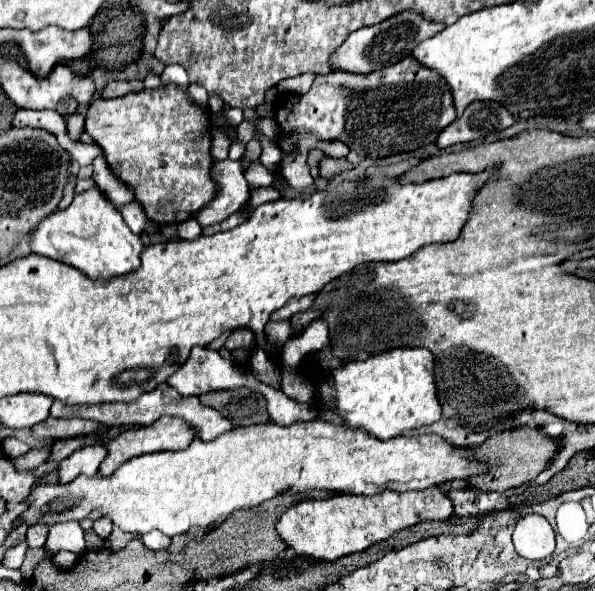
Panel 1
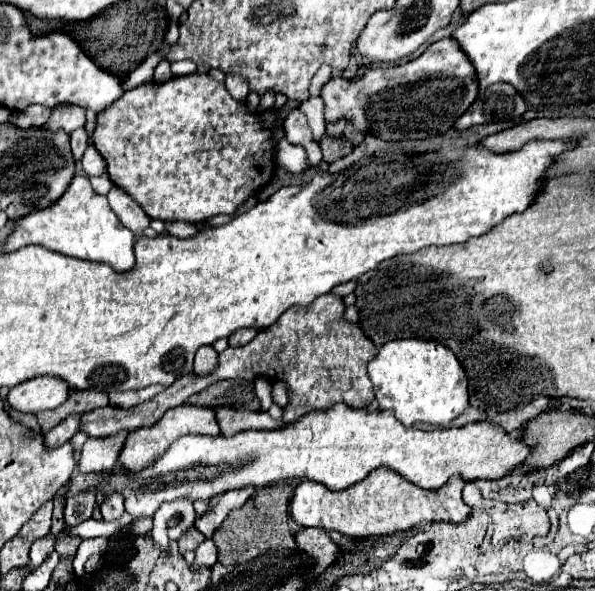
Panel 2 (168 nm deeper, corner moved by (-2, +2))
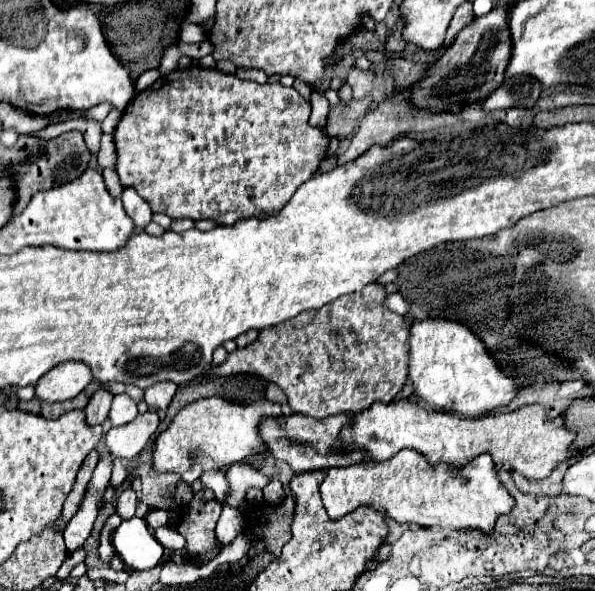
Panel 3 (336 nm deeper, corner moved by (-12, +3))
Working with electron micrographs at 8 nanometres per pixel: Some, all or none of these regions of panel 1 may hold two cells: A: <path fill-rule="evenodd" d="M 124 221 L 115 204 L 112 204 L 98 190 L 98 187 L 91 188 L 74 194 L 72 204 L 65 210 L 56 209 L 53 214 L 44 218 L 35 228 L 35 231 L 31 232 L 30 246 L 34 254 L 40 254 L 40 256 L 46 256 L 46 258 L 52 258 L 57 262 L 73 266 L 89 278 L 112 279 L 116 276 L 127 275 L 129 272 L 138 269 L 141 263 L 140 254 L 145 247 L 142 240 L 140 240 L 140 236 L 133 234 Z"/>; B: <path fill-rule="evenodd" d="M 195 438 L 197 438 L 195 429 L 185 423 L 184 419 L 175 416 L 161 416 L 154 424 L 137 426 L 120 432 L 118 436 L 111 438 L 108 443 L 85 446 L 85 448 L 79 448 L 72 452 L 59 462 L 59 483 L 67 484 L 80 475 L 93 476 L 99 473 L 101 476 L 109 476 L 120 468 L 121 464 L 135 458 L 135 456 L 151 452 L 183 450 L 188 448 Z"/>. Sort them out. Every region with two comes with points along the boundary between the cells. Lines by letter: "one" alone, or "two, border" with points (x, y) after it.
A: one
B: two, border (105, 444), (107, 455), (99, 464), (99, 472)

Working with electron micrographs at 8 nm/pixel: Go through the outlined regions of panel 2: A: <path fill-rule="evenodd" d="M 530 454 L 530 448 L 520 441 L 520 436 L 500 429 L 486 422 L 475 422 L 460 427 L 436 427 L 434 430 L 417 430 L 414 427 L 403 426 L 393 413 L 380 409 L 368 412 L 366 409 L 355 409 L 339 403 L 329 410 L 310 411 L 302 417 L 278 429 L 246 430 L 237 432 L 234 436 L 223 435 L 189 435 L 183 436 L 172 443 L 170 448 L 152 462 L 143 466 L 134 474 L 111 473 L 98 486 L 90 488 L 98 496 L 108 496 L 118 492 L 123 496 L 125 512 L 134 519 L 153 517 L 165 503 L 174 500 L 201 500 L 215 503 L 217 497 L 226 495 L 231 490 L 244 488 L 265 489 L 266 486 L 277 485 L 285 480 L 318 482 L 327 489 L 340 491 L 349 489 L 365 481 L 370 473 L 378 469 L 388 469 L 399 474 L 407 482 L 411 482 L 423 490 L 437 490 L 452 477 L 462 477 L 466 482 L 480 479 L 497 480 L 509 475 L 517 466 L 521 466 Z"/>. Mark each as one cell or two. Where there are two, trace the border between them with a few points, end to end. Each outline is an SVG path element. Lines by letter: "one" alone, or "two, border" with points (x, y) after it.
A: one

